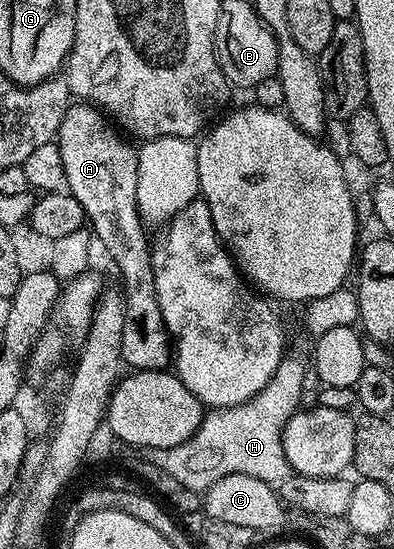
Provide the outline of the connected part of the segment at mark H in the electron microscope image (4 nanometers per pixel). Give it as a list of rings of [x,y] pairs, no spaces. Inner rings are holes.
[[[293,353],[286,354],[273,379],[258,395],[243,405],[218,407],[204,412],[199,429],[187,441],[174,447],[155,447],[146,450],[144,462],[167,469],[187,489],[206,492],[215,481],[231,473],[247,473],[259,481],[279,485],[289,474],[289,456],[285,453],[285,426],[302,406],[301,394],[305,391],[307,363]]]

